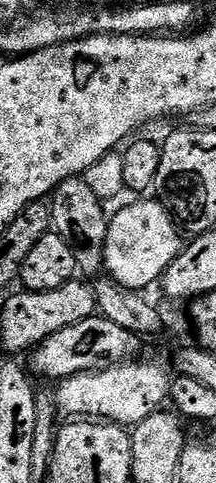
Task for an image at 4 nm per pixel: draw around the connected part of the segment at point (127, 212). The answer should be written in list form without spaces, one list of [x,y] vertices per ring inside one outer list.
[[[133,200],[130,206],[125,206],[116,215],[115,213],[109,220],[109,231],[107,240],[103,248],[103,260],[105,261],[103,270],[114,282],[123,284],[123,288],[132,290],[148,291],[148,286],[160,283],[165,270],[181,255],[183,249],[183,231],[177,224],[177,219],[169,213],[169,209],[160,201],[141,202],[145,200]]]

